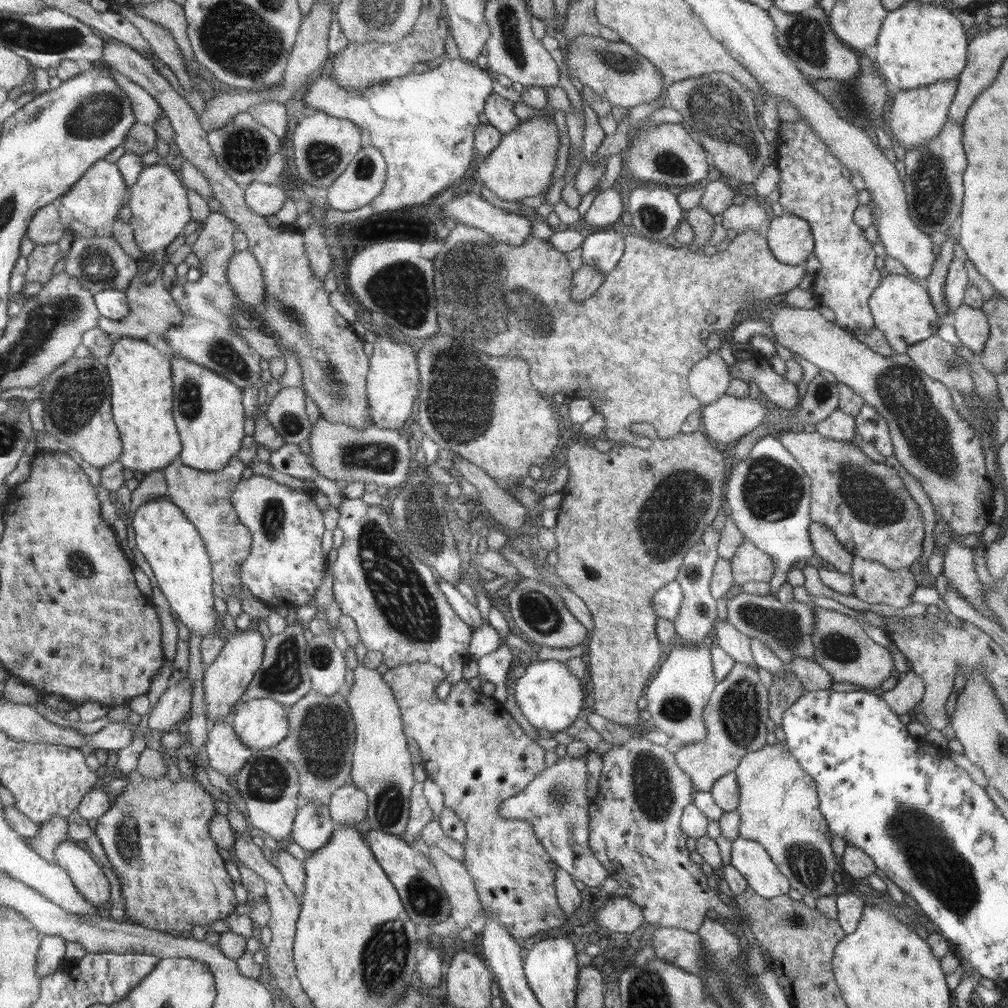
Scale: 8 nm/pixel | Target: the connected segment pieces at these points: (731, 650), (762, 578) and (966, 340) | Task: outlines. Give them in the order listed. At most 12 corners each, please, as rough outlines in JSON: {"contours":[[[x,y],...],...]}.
{"contours":[[[717,618],[715,643],[735,662],[755,664],[750,639]],[[749,541],[730,565],[734,585],[770,583],[770,556]],[[962,303],[952,315],[961,344],[980,354],[989,337],[985,312]]]}

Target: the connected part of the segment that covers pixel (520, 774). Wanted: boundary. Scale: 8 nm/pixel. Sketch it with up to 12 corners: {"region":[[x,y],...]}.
{"region":[[435,664],[381,675],[462,863],[515,939],[560,928],[559,866],[499,813],[546,768],[503,703]]}

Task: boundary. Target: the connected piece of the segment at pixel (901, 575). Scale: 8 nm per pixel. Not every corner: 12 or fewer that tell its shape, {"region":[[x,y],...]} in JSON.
{"region":[[854,557],[854,596],[904,608],[918,587],[910,568]]}

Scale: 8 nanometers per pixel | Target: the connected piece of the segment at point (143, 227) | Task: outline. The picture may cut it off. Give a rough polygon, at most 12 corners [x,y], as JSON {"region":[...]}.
{"region":[[125,153],[130,224],[145,253],[165,250],[192,217],[187,187],[163,162]]}

